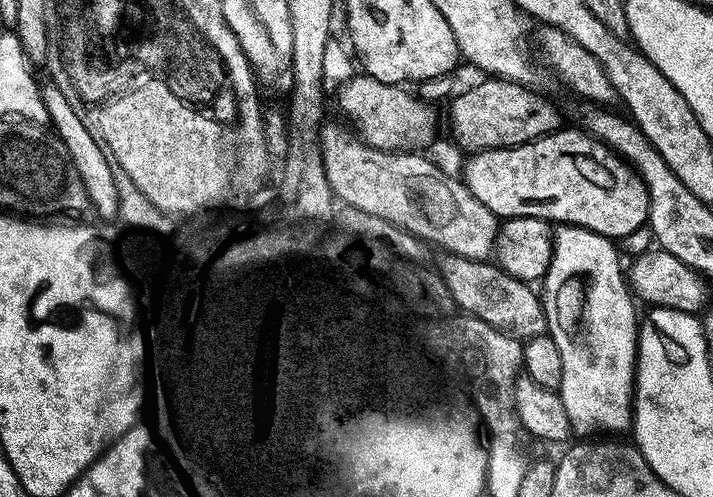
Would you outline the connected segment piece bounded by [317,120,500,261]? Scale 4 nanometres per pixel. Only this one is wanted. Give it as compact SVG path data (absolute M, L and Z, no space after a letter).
M328 120L319 127L317 133L326 180L337 199L352 200L354 209L369 211L377 221L388 223L391 227L403 228L425 241L438 242L451 255L482 261L487 261L493 255L499 232L499 217L474 198L459 177L450 176L419 151L385 152L367 145L352 130L351 132Z

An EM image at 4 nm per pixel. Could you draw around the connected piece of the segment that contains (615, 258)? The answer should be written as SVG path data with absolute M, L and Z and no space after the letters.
M561 224L559 227L555 229L554 232L554 243L552 245L552 261L550 262L550 266L548 267L548 273L545 274L544 279L542 281L542 287L544 287L544 292L542 288L542 303L544 306L544 319L546 321L546 332L547 335L550 335L554 338L554 342L558 346L558 354L562 354L562 382L559 386L559 394L562 398L563 406L566 408L567 418L569 420L569 429L571 433L578 438L590 438L592 434L596 434L598 432L614 432L616 430L622 430L627 425L628 427L633 423L634 420L634 385L636 382L636 338L638 335L638 312L636 316L636 308L632 305L634 303L634 296L630 291L629 285L626 283L626 276L623 272L620 273L620 258L622 259L621 253L618 251L617 245L613 243L609 237L600 236L597 232L592 232L589 228L576 228L573 224Z

